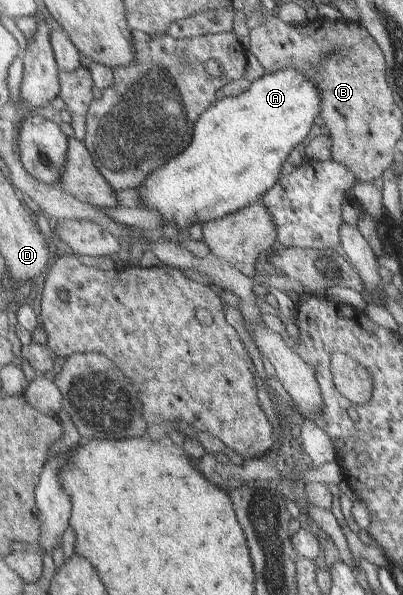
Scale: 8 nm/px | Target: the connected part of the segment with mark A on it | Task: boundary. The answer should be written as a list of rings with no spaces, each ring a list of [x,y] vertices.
[[[294,66],[272,74],[265,71],[262,78],[251,82],[247,91],[234,98],[224,97],[201,115],[188,146],[181,153],[175,154],[175,157],[167,158],[150,173],[149,180],[137,188],[144,206],[158,213],[162,225],[174,225],[178,230],[178,238],[183,240],[195,223],[203,224],[204,227],[207,222],[253,205],[279,183],[283,162],[299,143],[307,139],[315,119],[321,113],[322,90],[306,74]]]

